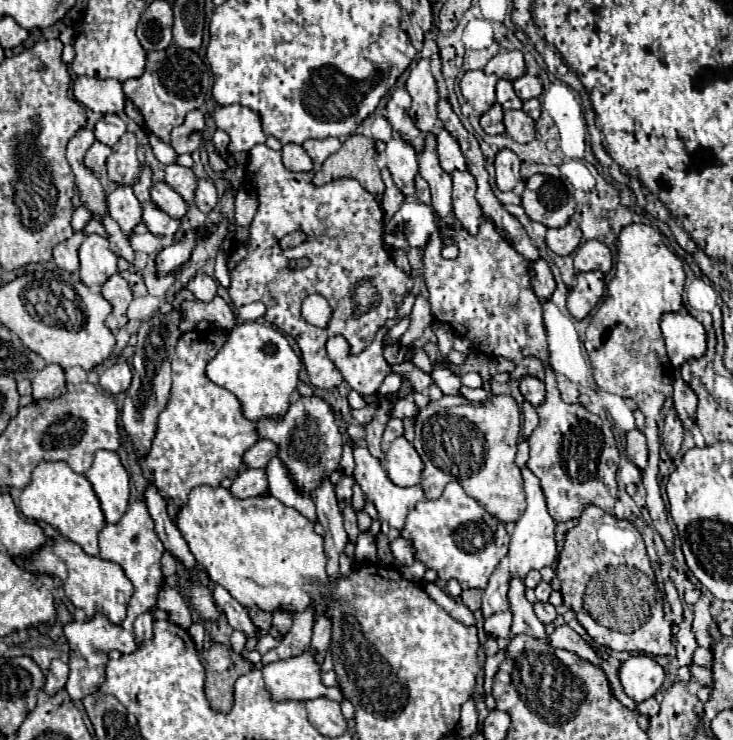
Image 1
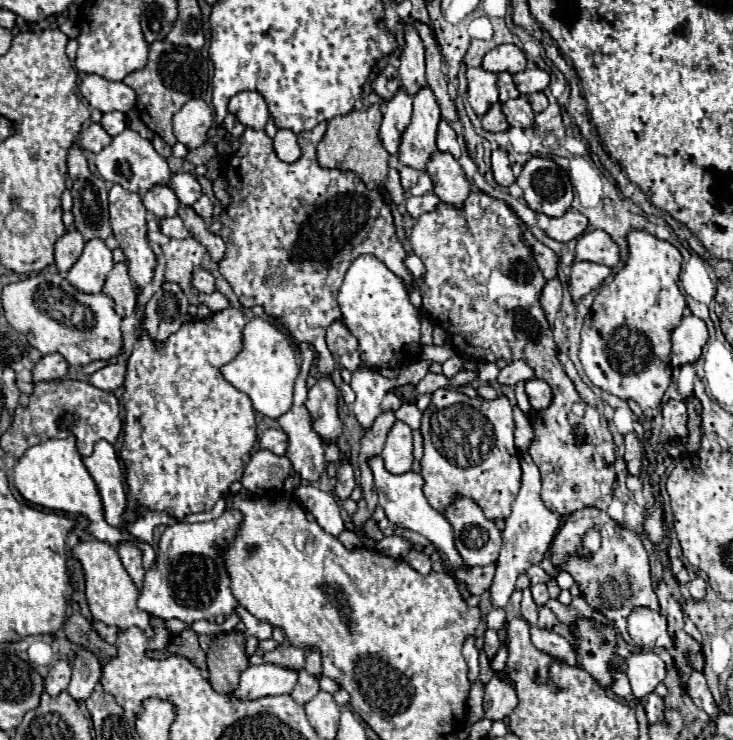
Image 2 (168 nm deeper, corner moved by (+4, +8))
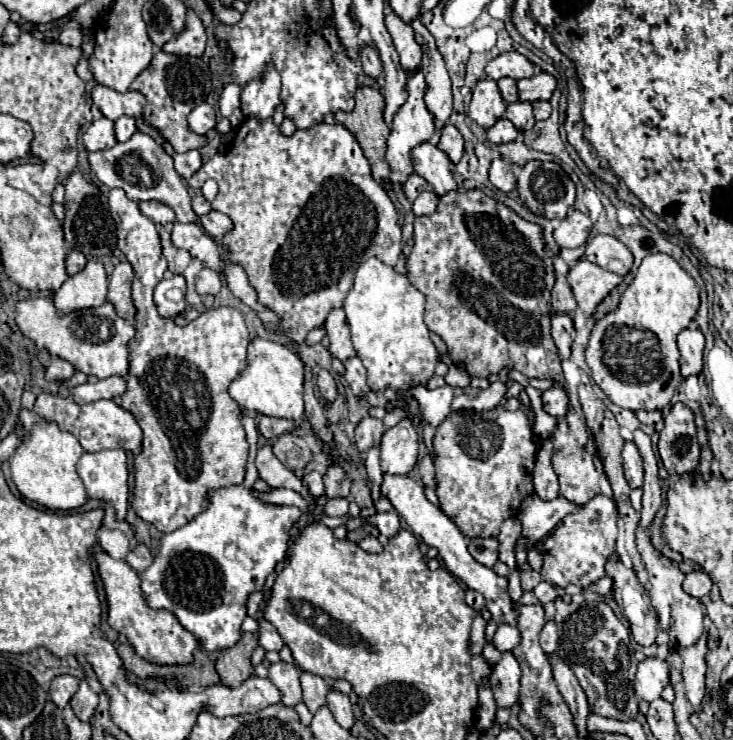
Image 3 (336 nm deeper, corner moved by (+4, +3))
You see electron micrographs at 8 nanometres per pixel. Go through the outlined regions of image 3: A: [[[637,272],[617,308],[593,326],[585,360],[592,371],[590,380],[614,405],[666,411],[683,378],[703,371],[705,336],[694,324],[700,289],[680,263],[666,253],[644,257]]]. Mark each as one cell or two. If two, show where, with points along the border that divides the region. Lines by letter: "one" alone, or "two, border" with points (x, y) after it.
A: two, border (693, 323), (684, 328), (676, 338), (676, 345), (679, 350), (678, 364), (682, 378)

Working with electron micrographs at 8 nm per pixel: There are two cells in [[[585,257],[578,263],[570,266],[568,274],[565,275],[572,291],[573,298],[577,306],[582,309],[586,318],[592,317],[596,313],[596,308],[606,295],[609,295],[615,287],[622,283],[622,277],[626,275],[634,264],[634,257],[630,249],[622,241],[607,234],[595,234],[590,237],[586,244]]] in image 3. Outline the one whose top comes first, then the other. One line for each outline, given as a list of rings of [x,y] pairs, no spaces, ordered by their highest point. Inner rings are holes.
[[[592,235],[585,250],[585,258],[594,265],[622,277],[632,269],[632,264],[634,264],[630,249],[613,235]]]
[[[581,258],[570,266],[565,275],[577,306],[586,318],[596,313],[596,308],[606,295],[622,283],[622,276],[594,265],[588,258]]]

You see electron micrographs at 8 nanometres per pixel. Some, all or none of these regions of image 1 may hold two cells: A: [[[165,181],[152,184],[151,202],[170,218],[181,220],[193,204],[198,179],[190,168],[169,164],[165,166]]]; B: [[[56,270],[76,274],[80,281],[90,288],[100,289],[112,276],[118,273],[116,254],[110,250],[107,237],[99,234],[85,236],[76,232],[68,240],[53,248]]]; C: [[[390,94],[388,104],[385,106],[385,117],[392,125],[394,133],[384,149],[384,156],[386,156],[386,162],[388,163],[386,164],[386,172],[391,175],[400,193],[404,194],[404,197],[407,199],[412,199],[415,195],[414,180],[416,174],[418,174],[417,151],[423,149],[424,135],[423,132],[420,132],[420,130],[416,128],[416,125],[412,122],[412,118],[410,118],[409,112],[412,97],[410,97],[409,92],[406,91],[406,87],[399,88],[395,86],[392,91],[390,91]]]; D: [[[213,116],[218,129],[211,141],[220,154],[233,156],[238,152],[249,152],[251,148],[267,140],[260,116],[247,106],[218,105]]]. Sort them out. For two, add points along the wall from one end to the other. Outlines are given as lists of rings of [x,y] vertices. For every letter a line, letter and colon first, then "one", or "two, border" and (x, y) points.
A: two, border (164, 181), (177, 193), (188, 206)
B: two, border (85, 236), (78, 248), (79, 265), (76, 273)
C: two, border (394, 132), (397, 132), (410, 143), (416, 151)
D: two, border (218, 129), (222, 129), (229, 137), (226, 149), (228, 153)

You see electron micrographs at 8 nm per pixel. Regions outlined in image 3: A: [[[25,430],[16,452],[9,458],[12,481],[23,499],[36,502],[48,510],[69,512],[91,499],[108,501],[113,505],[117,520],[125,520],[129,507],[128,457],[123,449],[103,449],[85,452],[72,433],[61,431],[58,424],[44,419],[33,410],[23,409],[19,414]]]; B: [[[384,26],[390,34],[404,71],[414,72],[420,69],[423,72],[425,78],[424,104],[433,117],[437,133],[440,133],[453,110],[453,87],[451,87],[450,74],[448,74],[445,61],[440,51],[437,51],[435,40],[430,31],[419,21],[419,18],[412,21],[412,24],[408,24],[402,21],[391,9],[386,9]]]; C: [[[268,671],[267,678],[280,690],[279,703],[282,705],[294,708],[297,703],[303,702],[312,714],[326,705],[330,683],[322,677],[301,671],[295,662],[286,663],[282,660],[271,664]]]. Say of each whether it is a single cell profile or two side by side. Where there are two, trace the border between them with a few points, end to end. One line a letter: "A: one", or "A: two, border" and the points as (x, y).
A: two, border (84, 451), (76, 463), (76, 471), (83, 482), (88, 498)
B: two, border (411, 24), (414, 39), (422, 52), (419, 68)
C: two, border (302, 671), (299, 680), (303, 701)

